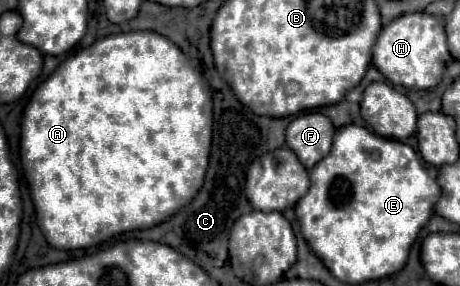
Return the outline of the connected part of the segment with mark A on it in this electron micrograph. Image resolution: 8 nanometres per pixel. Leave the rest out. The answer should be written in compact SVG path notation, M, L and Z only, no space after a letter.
M129 31L119 35L107 35L97 39L91 47L79 49L69 55L49 79L45 79L29 99L21 123L20 159L23 173L31 191L31 199L37 213L39 229L43 231L47 243L55 249L85 249L107 241L119 233L147 229L163 223L175 211L189 205L189 201L199 193L203 185L203 177L209 165L209 147L211 147L211 89L203 75L189 63L185 53L167 37L155 31Z

